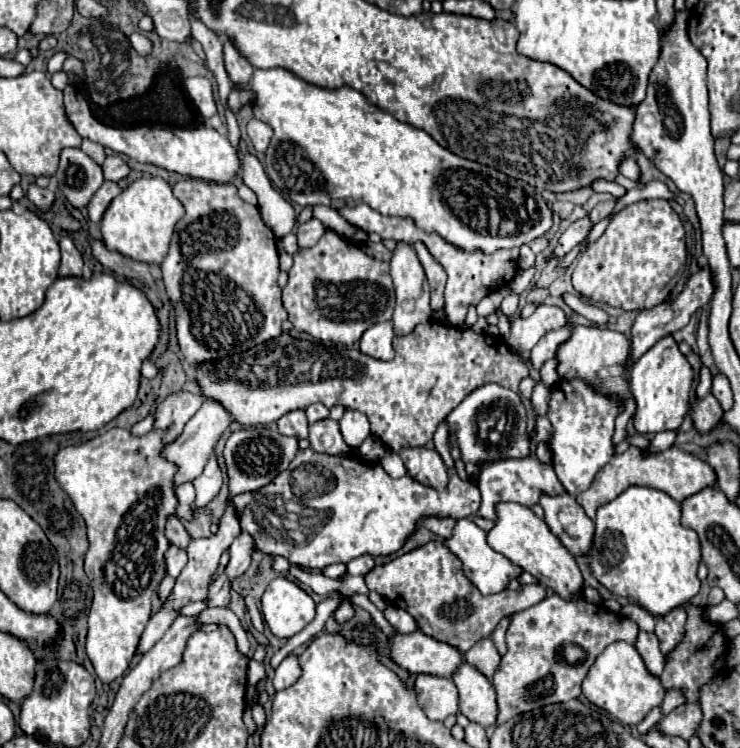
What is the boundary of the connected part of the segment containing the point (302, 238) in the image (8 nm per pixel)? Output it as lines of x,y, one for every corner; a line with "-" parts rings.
316,218
300,224
300,226
298,226
298,232
296,232
300,248
310,248
310,246
314,246
324,232
326,232
324,224
322,224
320,220
316,220

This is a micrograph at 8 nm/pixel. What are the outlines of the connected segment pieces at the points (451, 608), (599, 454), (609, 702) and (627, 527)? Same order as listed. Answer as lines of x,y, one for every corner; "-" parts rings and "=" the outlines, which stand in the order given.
428,542
384,566
376,566
366,574
366,584
390,604
404,608
416,620
420,632
454,646
460,654
466,654
478,640
490,636
502,618
526,610
546,598
546,590
540,584
522,586
520,590
504,590
502,594
492,596
480,594
480,590
466,578
460,560
442,542
=
562,378
550,388
550,404
546,418
552,424
552,434
548,442
552,450
552,466
558,480
570,494
576,496
586,490
594,474
612,458
614,420
622,410
622,398
604,394
580,378
=
612,642
590,666
586,678
582,680
582,694
598,708
612,714
626,726
636,726
646,718
646,714
662,704
664,688
658,678
648,674
638,650
626,642
=
630,486
612,502
598,508
590,564
592,574
612,594
634,600
638,606
642,606
654,616
664,616
670,610
690,602
700,590
700,580
696,576
700,566
698,534
692,528
684,528
680,524
680,504
676,500
672,500
660,490
646,486

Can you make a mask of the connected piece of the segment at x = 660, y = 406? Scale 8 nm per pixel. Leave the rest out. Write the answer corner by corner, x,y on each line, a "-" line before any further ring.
666,336
660,342
656,342
638,362
634,362
630,374
630,392
636,400
634,414
636,430
640,434
678,430
690,404
694,376
696,376
694,368
686,360
686,356
678,350
678,342
672,336

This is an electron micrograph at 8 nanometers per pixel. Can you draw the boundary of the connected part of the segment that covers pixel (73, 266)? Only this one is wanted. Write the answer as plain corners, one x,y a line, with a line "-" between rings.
68,236
60,238
60,252
62,252
62,262
60,262
58,274
62,278
64,276
82,276
82,256

